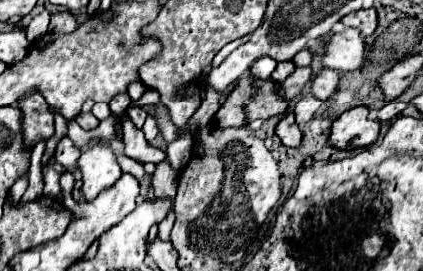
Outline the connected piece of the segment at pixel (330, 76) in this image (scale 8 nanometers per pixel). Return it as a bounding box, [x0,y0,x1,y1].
[312,68,340,102]

